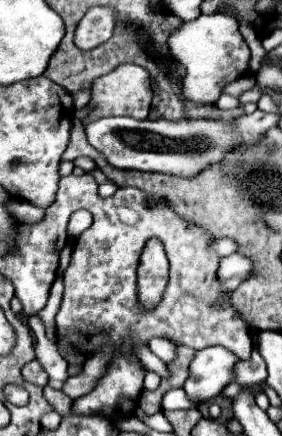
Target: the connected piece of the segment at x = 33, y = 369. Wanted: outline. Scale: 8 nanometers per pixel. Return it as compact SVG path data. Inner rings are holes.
M32 360L22 368L22 378L26 382L34 382L38 386L46 386L48 384L48 374L46 374L46 370L42 368L42 364L38 360Z

